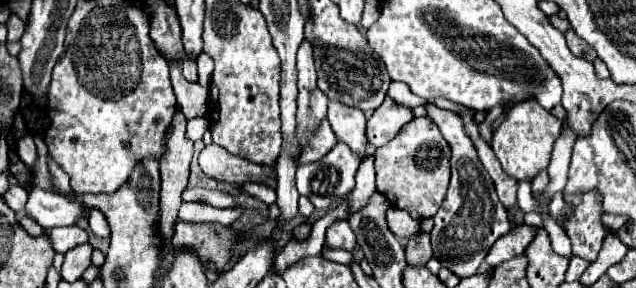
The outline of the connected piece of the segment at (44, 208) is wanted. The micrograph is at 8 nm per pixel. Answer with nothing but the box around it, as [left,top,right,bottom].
[23,189,85,229]

